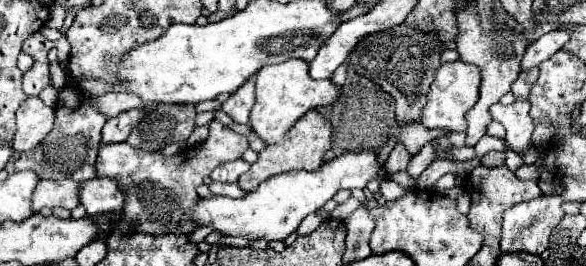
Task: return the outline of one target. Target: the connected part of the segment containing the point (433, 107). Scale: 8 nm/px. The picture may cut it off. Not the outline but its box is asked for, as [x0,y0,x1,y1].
[420,60,480,132]

